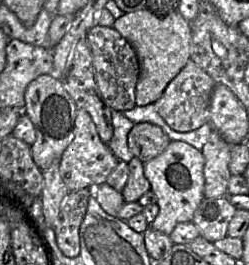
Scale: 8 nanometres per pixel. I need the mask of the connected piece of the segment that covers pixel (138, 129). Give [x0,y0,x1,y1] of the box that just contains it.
[127,122,170,163]

